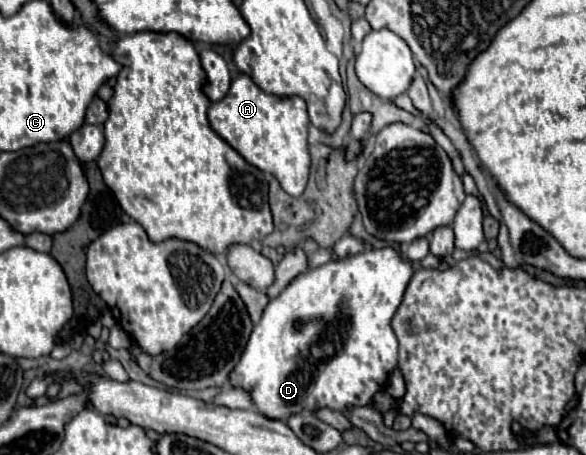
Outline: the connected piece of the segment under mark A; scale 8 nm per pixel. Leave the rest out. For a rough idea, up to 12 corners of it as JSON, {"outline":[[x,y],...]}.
{"outline":[[245,73],[211,129],[297,197],[309,177],[307,105]]}

